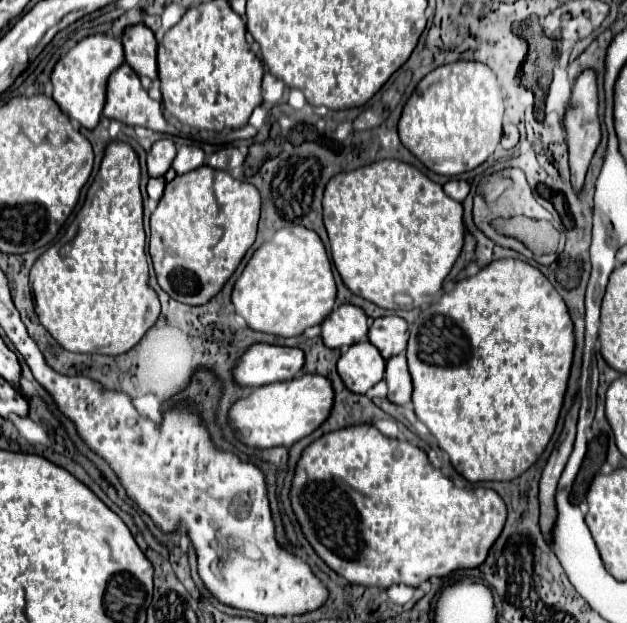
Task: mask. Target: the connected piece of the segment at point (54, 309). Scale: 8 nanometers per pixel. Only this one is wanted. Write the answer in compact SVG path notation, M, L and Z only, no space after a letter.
M112 139L84 205L64 237L46 249L30 271L40 323L66 351L122 355L156 323L160 301L148 285L144 245L140 161L126 141Z

